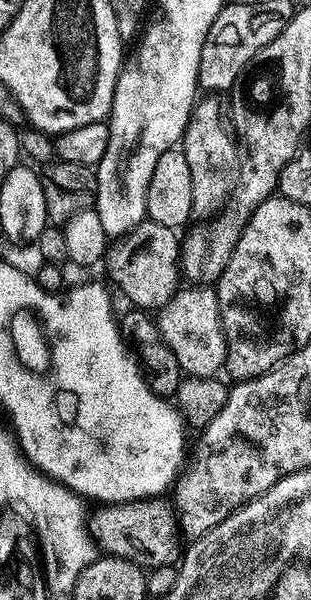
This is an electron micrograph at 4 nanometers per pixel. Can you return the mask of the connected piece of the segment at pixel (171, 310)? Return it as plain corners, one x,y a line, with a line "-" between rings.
186,285
175,291
168,305
157,312
156,322
168,349
176,353
176,361
186,375
208,378
217,376
225,368
226,334
222,331
218,293
213,286

